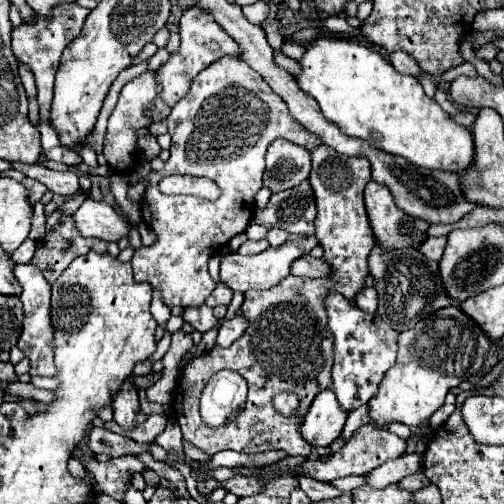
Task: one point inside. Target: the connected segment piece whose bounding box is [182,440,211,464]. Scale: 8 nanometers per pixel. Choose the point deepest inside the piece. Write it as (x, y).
(192, 452)

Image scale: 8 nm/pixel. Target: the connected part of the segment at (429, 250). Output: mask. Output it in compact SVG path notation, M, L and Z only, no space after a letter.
M440 236L440 238L428 238L422 246L420 246L420 252L430 258L430 260L440 260L442 258L442 252L444 252L444 246L446 246L446 238Z

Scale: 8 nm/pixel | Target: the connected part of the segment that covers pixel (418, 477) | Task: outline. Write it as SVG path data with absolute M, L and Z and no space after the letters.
M424 472L412 474L412 476L408 476L408 478L404 478L404 480L398 482L398 488L400 490L408 490L408 492L416 492L416 490L422 490L426 486L428 486L428 478L424 476Z

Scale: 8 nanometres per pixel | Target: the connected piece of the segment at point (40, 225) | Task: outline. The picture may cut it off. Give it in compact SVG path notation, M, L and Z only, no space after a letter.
M36 204L34 206L34 218L32 218L32 230L30 230L30 238L38 240L44 236L44 224L46 224L46 216L44 216L44 206Z

